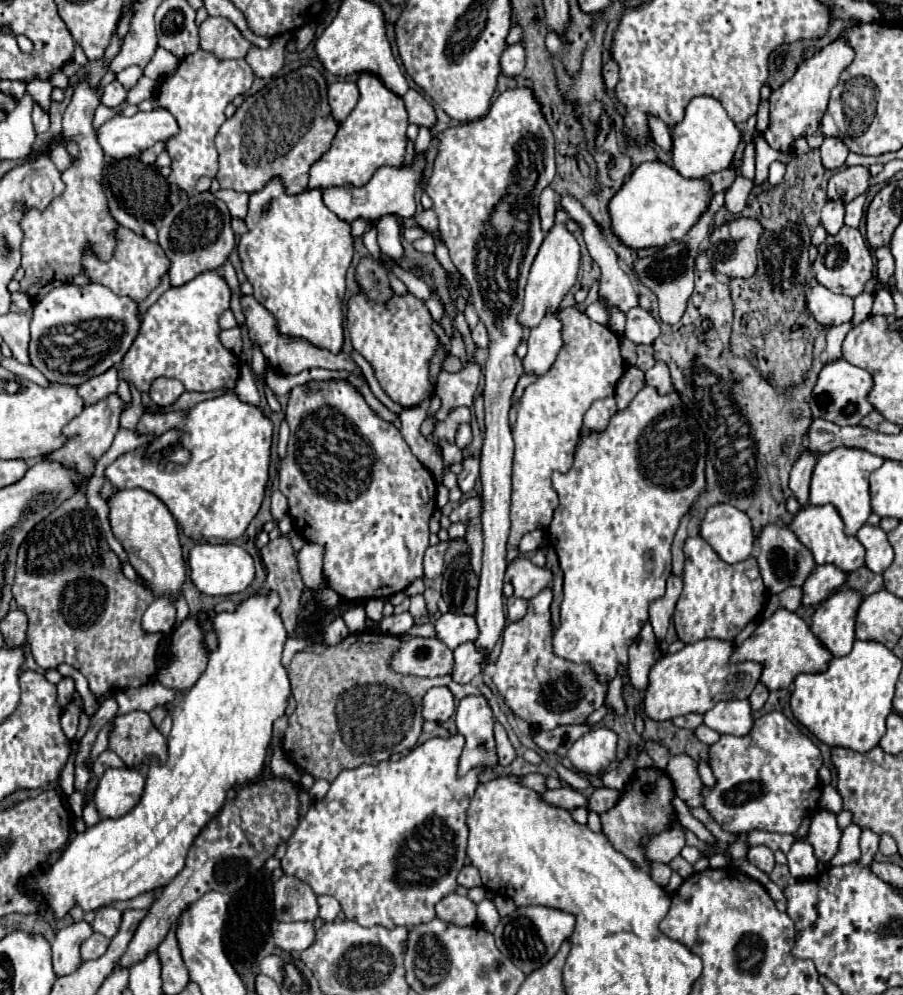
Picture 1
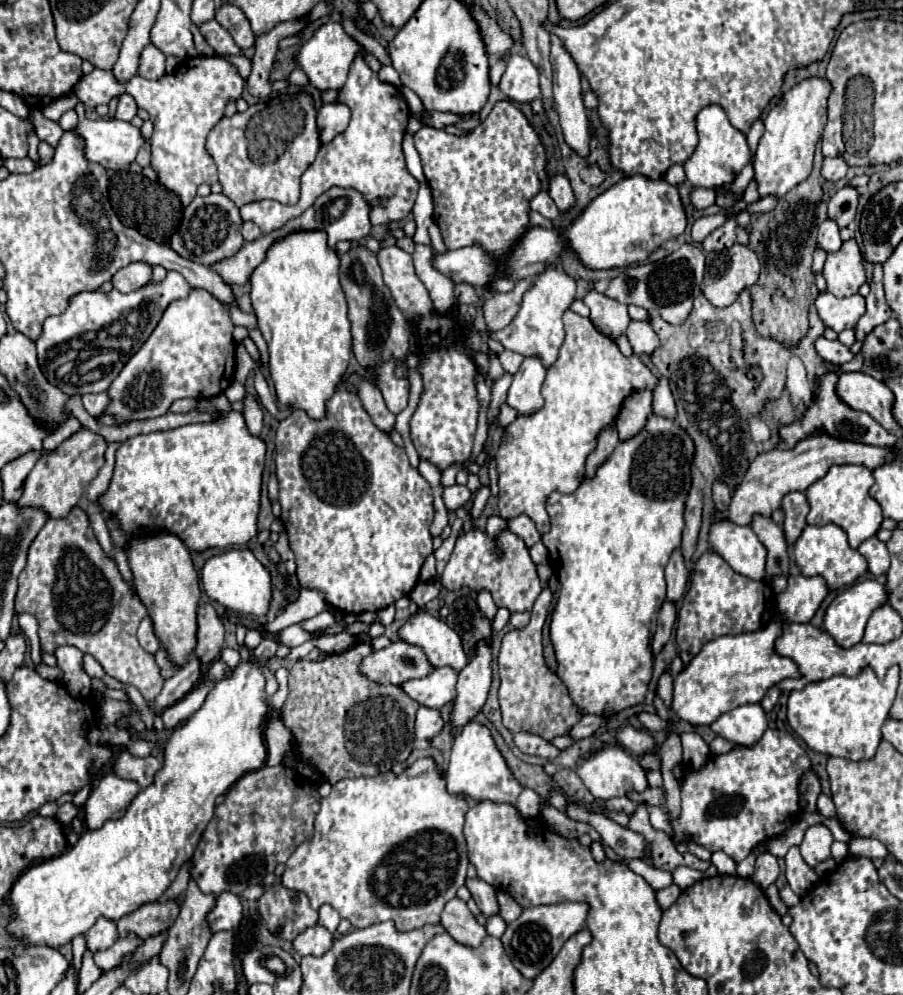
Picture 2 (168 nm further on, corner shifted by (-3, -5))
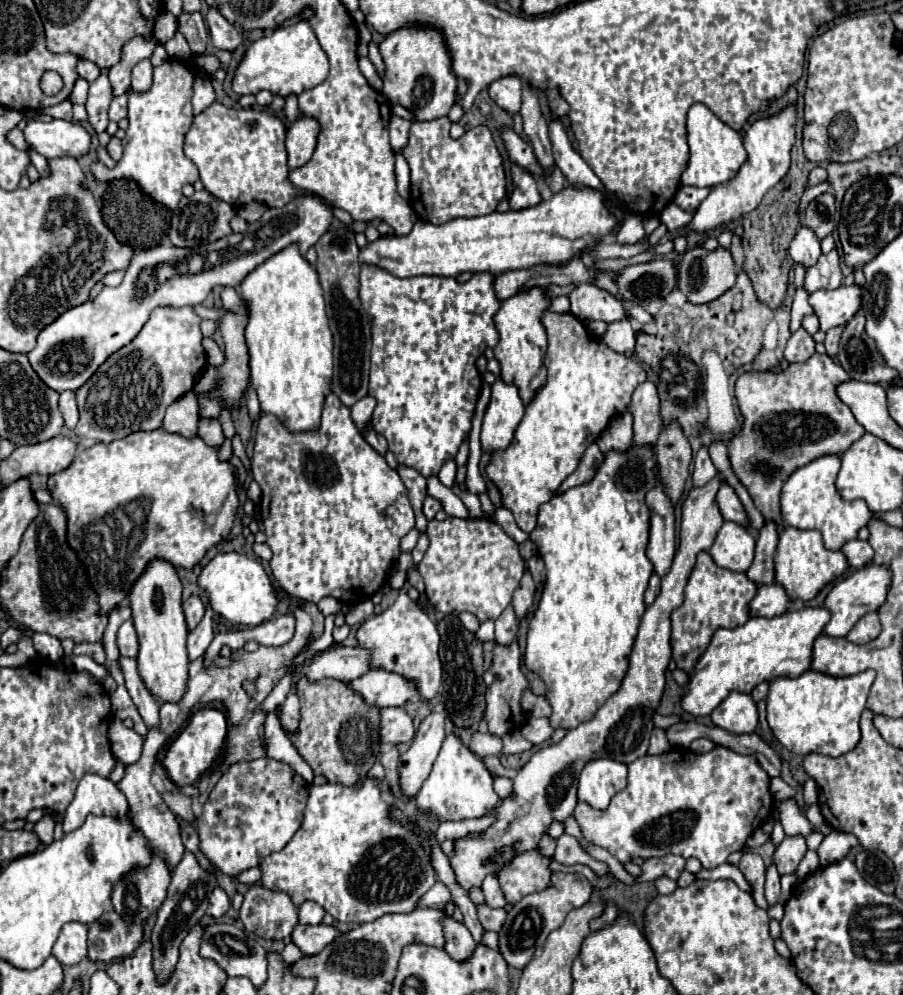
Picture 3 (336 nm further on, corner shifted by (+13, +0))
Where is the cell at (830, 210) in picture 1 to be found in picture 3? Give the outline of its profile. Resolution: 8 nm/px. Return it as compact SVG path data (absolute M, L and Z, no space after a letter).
M800 227L796 231L796 237L790 243L790 257L794 259L794 263L800 263L808 269L818 261L820 255L822 255L820 241L816 239L816 235L812 235L808 227Z

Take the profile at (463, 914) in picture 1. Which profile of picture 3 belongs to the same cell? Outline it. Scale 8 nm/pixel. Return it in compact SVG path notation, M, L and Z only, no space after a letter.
M444 917L444 933L448 939L444 951L452 959L466 961L474 953L476 943L474 943L472 935L468 935L468 929L462 923L456 923L452 917Z

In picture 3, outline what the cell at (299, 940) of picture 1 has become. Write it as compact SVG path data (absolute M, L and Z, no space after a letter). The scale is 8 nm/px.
M324 923L316 927L296 925L296 931L292 931L292 941L296 941L296 945L304 955L316 955L326 945L330 945L338 935L340 931L334 925L324 925Z

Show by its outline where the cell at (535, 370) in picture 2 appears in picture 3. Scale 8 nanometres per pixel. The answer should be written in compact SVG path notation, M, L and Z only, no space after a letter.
M498 379L492 385L492 399L484 415L482 437L480 437L482 451L488 453L504 451L510 445L522 417L524 417L524 403L516 387L506 385Z

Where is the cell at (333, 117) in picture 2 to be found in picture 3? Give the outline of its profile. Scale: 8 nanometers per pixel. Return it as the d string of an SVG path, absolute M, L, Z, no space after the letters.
M300 117L296 123L288 125L286 135L286 153L288 153L288 169L298 169L306 165L314 153L316 137L318 137L320 125L314 119Z

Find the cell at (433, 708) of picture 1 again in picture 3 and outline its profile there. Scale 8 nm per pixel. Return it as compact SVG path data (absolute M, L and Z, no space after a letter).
M400 707L380 711L380 743L408 743L414 739L412 719Z

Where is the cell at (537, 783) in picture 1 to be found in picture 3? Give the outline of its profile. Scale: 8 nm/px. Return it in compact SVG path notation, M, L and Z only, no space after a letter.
M448 735L434 761L430 777L424 781L422 789L416 795L418 811L432 813L442 821L462 821L484 817L498 805L498 801L500 797L492 789L492 775L484 769L482 761L472 755L456 735Z

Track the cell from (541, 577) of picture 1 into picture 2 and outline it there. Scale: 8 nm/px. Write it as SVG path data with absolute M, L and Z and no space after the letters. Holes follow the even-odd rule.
M476 528L458 536L450 562L446 564L446 568L440 576L442 584L448 590L458 590L462 586L470 586L472 590L486 588L492 592L494 602L498 606L506 606L510 612L532 610L536 598L542 594L542 582L536 574L536 564L530 560L530 554L528 554L524 542L516 534L506 530L504 536L500 536L500 540L496 540L496 544L492 544L492 540L488 540L488 536L484 536L484 532L480 532ZM496 544L500 544L500 548L504 548L504 556L500 560L496 560L494 552L492 552L492 548L496 548Z

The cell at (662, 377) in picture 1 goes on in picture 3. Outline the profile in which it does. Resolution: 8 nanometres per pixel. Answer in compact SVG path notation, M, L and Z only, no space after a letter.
M644 381L634 389L628 411L634 417L634 443L654 445L664 423L660 417L660 401L656 385L652 381Z

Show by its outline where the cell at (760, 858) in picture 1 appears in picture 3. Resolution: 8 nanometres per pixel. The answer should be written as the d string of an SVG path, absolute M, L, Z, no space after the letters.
M744 853L740 859L738 869L744 873L746 881L750 883L750 893L754 897L754 903L762 909L768 909L768 903L764 899L764 875L766 875L766 865L758 853Z

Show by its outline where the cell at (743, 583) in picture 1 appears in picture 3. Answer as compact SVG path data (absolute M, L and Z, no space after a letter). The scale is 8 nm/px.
M702 551L694 565L684 591L684 603L672 613L672 657L676 667L684 673L692 673L696 661L710 645L716 629L732 629L748 621L748 603L756 595L756 585L746 573L734 573L718 567L712 557Z

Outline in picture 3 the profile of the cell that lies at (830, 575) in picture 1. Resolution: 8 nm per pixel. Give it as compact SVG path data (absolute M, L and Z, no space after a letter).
M772 583L756 591L756 597L750 601L750 617L776 617L788 611L790 605L786 591L778 583Z

